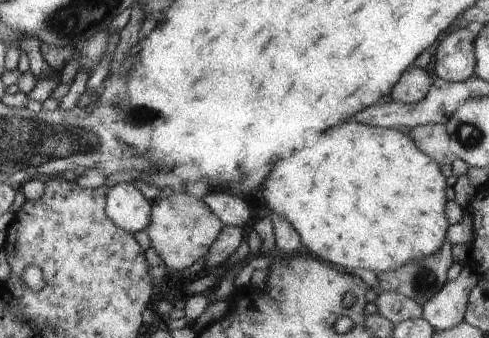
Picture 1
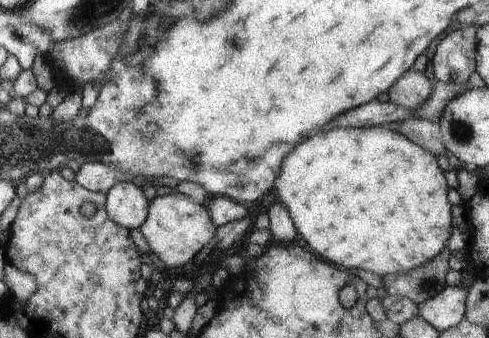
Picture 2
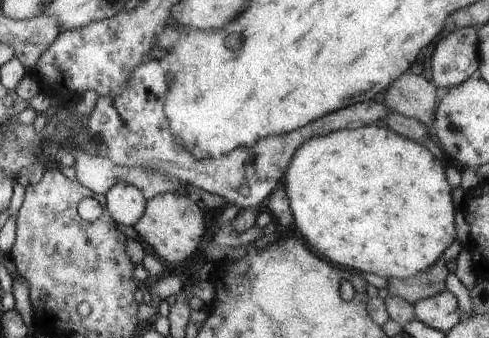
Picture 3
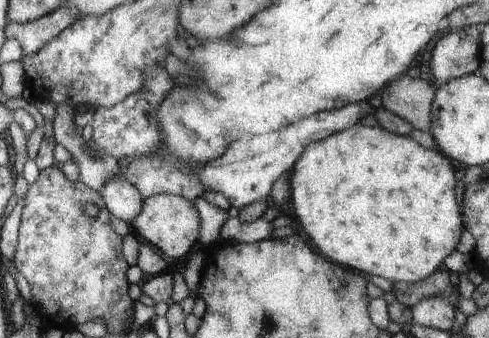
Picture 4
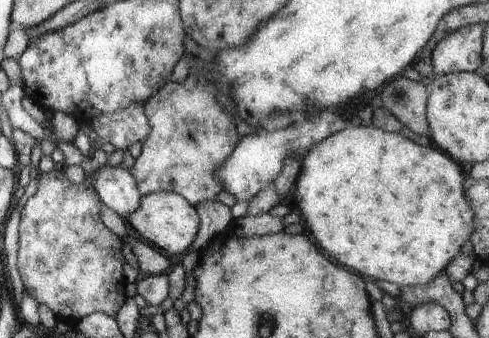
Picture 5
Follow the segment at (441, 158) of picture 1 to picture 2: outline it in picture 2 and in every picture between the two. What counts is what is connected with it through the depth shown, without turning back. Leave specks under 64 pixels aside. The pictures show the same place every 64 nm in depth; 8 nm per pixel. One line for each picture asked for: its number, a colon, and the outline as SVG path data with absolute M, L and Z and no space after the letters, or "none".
2: M409 118L403 120L395 126L397 132L401 132L405 138L409 138L413 144L429 150L431 154L443 154L445 156L445 146L443 146L443 138L441 138L441 130L435 122L429 120L419 120L419 118Z

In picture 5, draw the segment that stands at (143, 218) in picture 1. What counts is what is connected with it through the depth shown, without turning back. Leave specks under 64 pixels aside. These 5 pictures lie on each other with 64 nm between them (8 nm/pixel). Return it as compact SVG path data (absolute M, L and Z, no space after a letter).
M121 164L119 166L101 166L95 170L93 180L89 184L99 200L115 210L119 216L133 214L137 206L141 206L141 192L137 186L137 180L131 170L125 170Z

